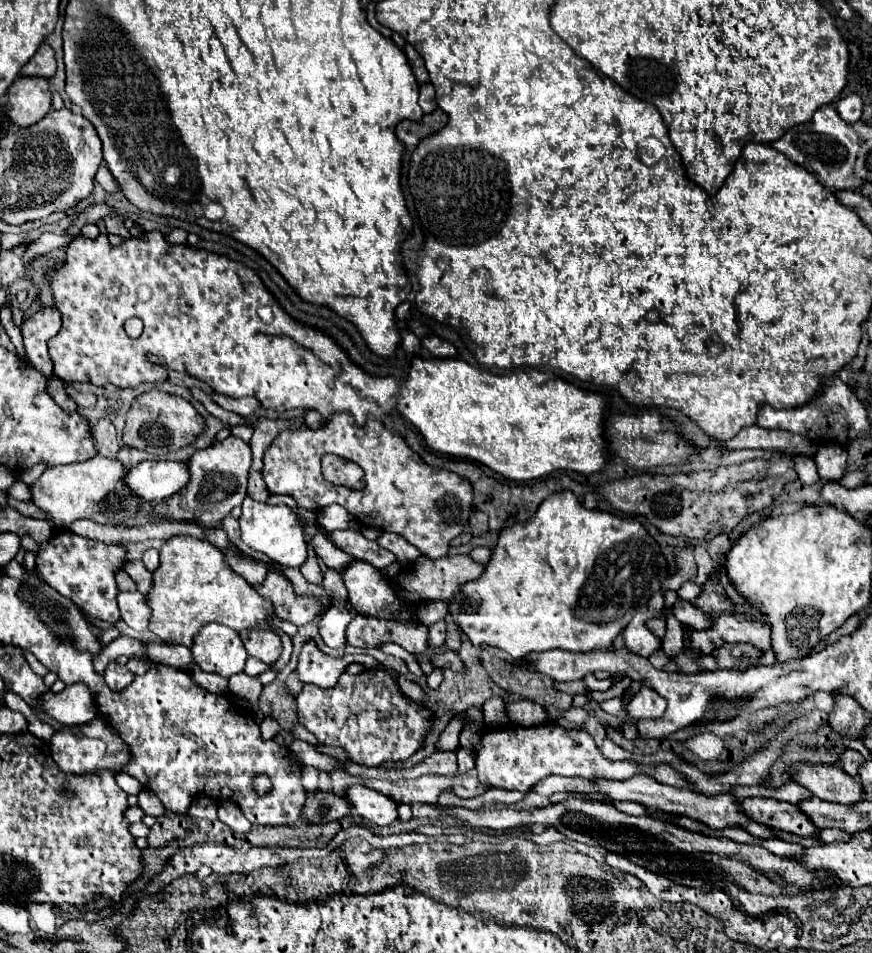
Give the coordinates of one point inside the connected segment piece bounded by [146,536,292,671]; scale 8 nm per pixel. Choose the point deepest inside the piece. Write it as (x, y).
(194, 586)

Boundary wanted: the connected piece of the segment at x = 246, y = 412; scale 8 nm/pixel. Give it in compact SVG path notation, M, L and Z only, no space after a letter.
M212 392L212 400L218 404L218 406L222 406L224 410L230 410L230 412L236 412L236 414L240 414L240 416L254 416L256 414L256 410L260 408L260 402L256 402L256 398L224 398L222 394L216 394L216 392Z

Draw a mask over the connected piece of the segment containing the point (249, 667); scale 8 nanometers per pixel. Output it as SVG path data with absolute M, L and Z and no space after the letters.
M248 658L248 660L246 660L246 668L244 668L244 672L246 672L248 676L252 676L252 678L258 678L262 672L266 672L269 668L270 666L261 660Z

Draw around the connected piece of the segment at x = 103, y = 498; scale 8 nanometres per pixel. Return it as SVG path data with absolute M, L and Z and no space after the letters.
M92 456L88 462L74 462L56 468L52 466L46 468L44 474L30 484L32 502L48 512L60 530L68 528L80 518L88 518L100 524L124 524L126 520L134 518L142 506L142 500L132 496L122 484L124 472L124 464L104 456Z

